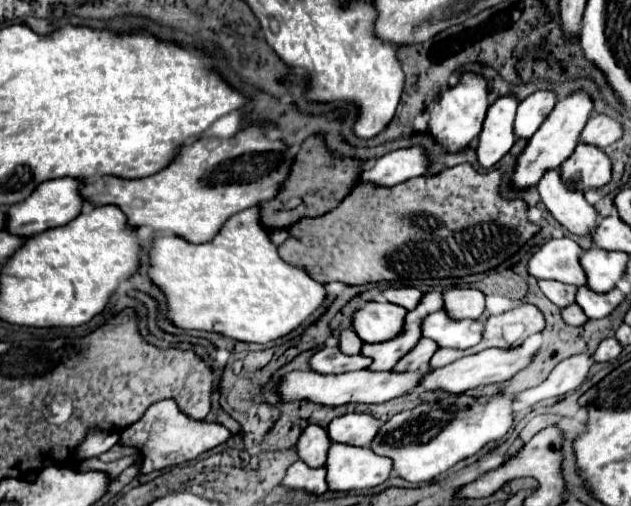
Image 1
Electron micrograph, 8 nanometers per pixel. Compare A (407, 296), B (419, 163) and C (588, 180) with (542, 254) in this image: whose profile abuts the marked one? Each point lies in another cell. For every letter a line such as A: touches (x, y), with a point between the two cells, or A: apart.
A: apart
B: apart
C: apart

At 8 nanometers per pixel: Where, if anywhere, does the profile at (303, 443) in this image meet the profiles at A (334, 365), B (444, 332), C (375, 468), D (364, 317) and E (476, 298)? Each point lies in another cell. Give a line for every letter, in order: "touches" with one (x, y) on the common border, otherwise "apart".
A: apart
B: apart
C: touches (326, 454)
D: apart
E: apart

